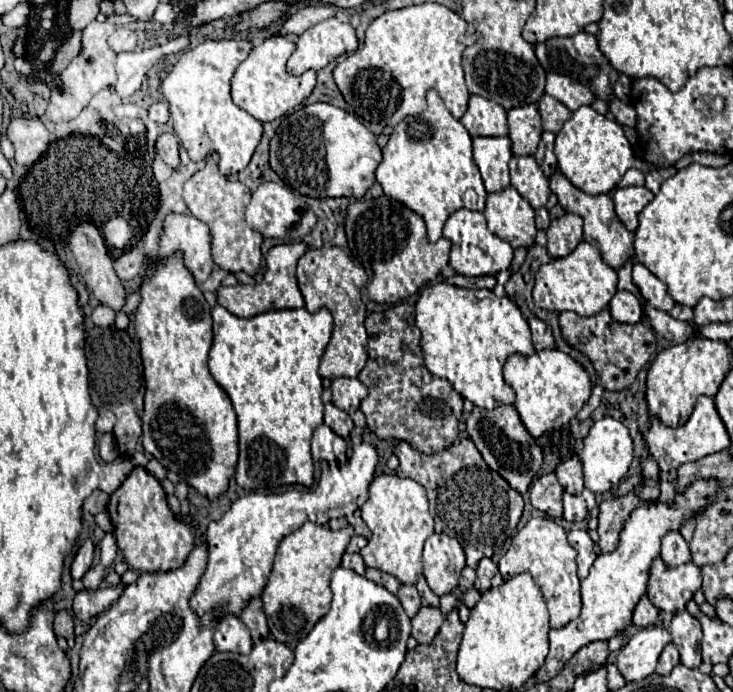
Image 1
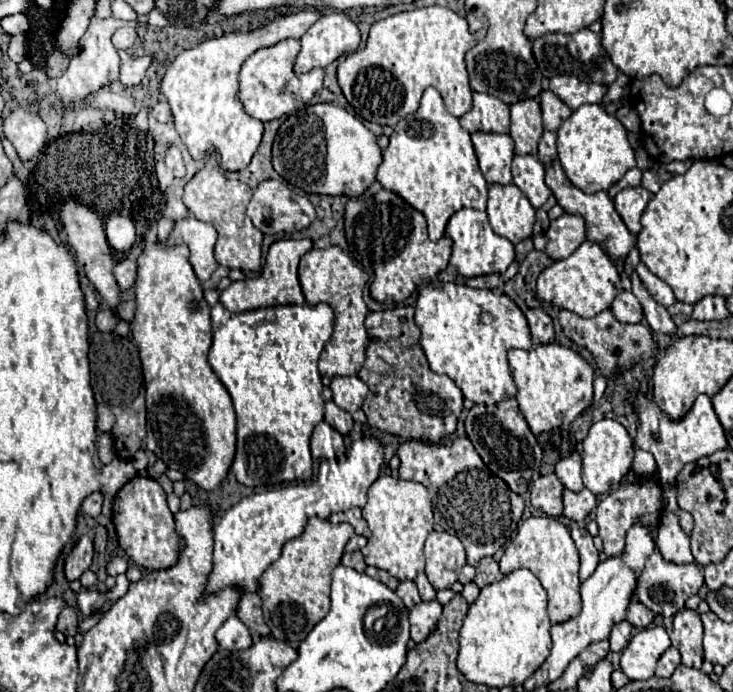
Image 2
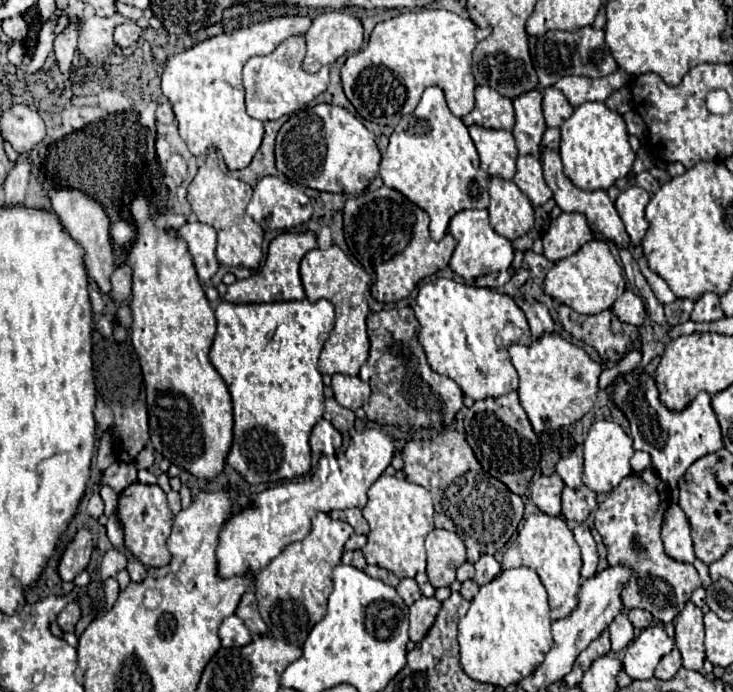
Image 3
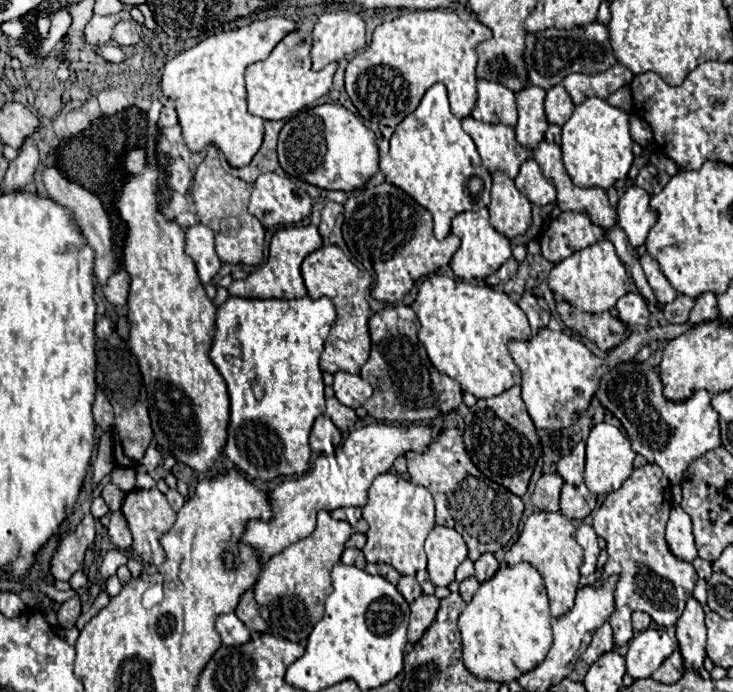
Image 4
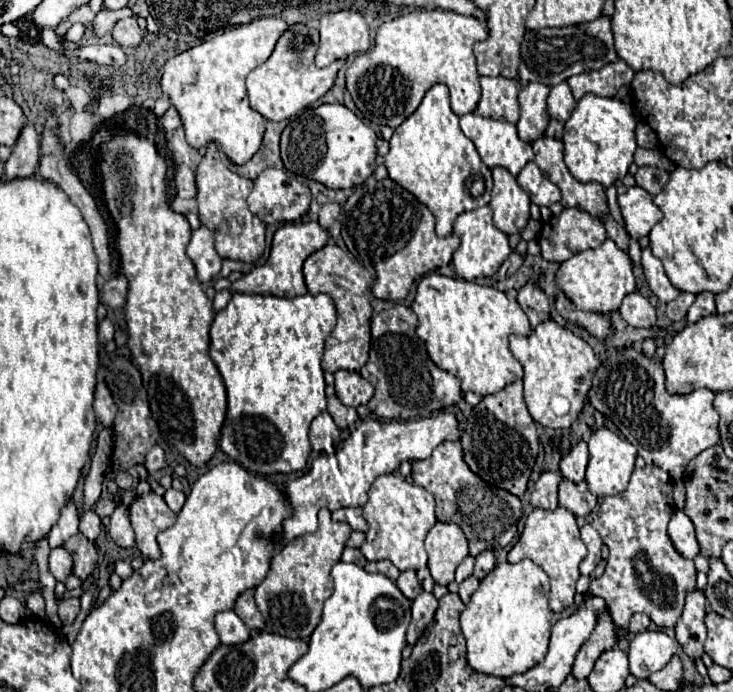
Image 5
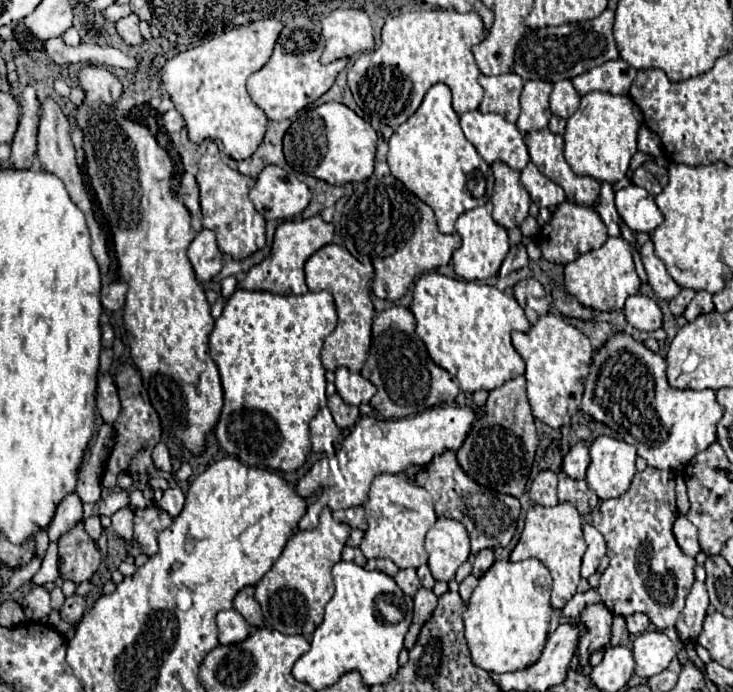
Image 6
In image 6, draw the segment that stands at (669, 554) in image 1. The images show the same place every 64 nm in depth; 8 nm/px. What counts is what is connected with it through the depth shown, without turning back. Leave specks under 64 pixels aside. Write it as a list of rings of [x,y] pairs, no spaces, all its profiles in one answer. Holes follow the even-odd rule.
[[[678,516],[674,526],[672,526],[672,532],[674,532],[674,538],[680,546],[680,550],[686,554],[686,556],[696,556],[700,552],[700,544],[698,544],[698,532],[696,532],[696,526],[686,518],[686,516]]]

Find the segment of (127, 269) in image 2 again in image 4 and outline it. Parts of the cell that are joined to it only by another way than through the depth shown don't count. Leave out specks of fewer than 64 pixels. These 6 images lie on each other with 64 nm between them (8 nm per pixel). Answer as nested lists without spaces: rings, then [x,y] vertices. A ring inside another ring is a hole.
[[[124,268],[116,270],[102,290],[104,290],[104,296],[106,296],[106,300],[110,304],[124,306],[126,300],[128,300],[128,290],[130,290],[130,276],[128,276],[128,272]]]

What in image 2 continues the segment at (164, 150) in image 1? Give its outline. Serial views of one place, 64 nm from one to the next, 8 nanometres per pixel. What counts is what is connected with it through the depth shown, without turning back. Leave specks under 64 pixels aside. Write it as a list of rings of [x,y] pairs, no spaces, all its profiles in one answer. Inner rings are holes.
[[[170,146],[170,148],[166,150],[164,162],[166,162],[166,166],[174,172],[176,178],[182,178],[182,176],[184,176],[184,160],[182,160],[182,154],[180,154],[180,150],[178,150],[176,146]]]

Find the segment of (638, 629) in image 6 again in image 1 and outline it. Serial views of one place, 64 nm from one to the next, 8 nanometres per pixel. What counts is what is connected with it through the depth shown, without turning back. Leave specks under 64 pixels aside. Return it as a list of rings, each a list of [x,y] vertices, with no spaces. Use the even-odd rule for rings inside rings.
[[[642,596],[642,598],[640,598],[640,604],[636,606],[636,612],[634,612],[632,622],[634,622],[634,626],[638,626],[638,628],[654,626],[654,624],[658,622],[658,614],[660,614],[660,610],[658,610],[646,596]]]

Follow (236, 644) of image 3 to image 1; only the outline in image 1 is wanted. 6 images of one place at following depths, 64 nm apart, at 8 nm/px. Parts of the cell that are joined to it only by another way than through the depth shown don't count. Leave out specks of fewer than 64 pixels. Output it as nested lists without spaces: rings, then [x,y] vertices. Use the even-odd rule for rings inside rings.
[[[224,616],[214,628],[214,648],[218,652],[248,654],[252,650],[252,638],[244,622],[236,616]]]

